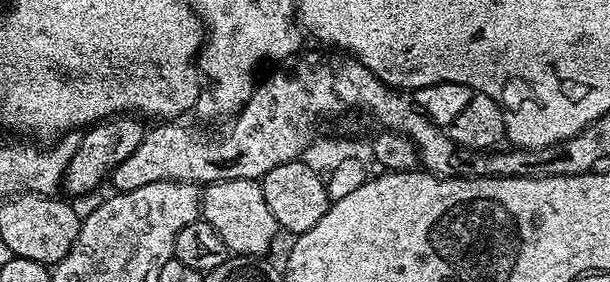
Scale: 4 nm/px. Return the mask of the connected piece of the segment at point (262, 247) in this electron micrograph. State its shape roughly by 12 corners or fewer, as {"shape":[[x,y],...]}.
{"shape":[[255,178],[210,182],[200,213],[236,256],[278,235]]}

